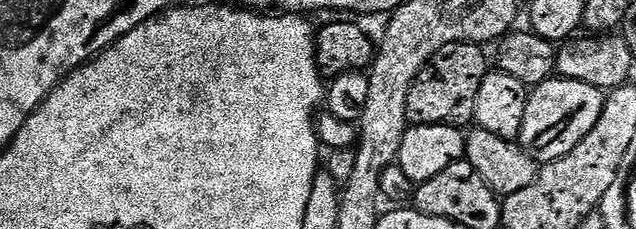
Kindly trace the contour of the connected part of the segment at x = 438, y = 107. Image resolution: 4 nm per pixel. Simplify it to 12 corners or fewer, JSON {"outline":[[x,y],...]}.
{"outline":[[478,44],[431,56],[406,98],[409,125],[471,125],[490,60]]}

